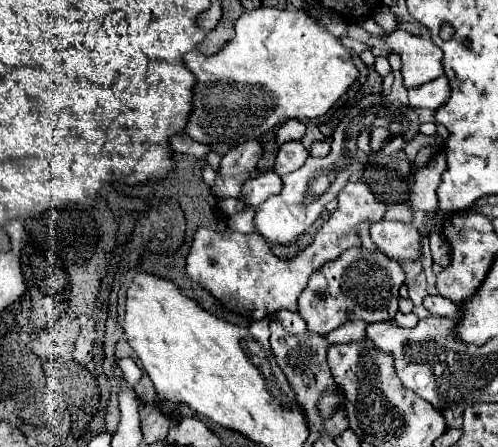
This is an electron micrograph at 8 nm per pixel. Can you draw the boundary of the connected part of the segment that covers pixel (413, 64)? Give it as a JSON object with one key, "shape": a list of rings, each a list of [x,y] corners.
{"shape":[[[348,23],[348,37],[352,39],[358,39],[362,43],[368,43],[368,45],[374,45],[386,53],[398,53],[400,59],[402,59],[402,81],[404,81],[404,87],[406,89],[414,89],[422,83],[428,83],[436,77],[440,77],[444,71],[442,71],[442,49],[436,47],[432,41],[428,39],[422,39],[422,37],[416,37],[416,35],[410,35],[406,33],[404,29],[398,29],[390,35],[384,35],[384,37],[378,37],[374,33],[368,33],[364,31],[362,27],[358,27],[356,23]]]}

